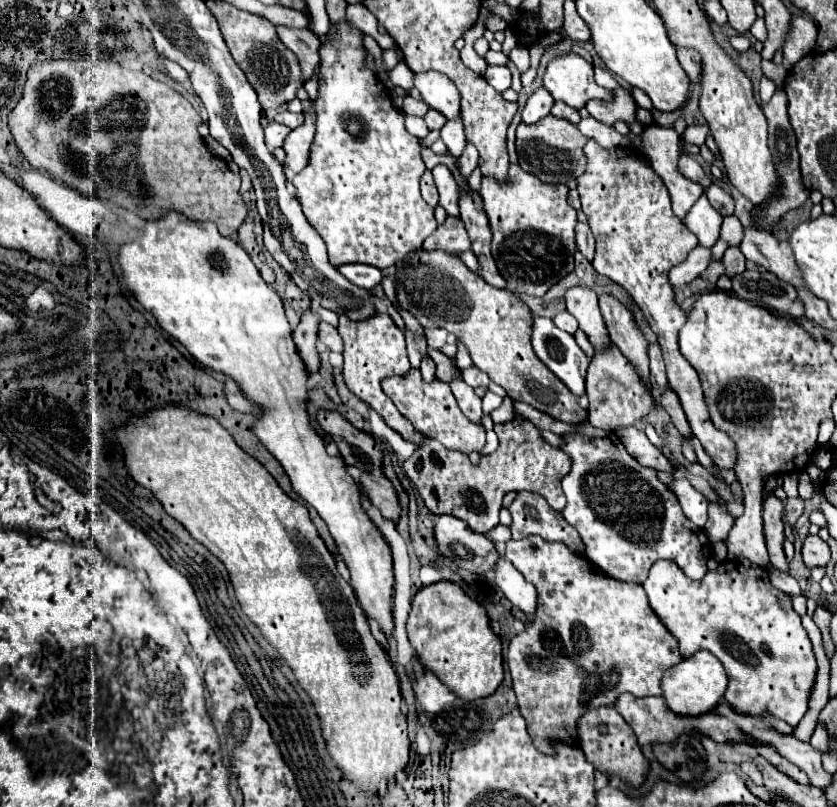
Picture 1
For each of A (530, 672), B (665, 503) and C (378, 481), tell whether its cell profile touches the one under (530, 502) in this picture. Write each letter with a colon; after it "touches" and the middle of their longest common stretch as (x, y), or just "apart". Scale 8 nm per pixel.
A: touches (549, 540)
B: touches (575, 530)
C: apart

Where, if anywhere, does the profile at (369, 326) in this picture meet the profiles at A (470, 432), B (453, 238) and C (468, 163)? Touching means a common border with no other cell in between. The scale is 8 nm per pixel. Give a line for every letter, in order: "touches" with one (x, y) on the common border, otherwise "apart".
A: touches (395, 405)
B: apart
C: apart

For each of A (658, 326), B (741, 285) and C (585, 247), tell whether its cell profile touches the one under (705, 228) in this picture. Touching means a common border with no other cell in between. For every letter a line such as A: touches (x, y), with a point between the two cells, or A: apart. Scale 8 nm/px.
A: touches (691, 232)
B: apart
C: apart

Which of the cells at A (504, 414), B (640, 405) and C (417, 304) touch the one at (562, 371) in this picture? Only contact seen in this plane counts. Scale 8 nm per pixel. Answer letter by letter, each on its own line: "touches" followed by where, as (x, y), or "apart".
A: apart
B: touches (585, 376)
C: touches (544, 364)

